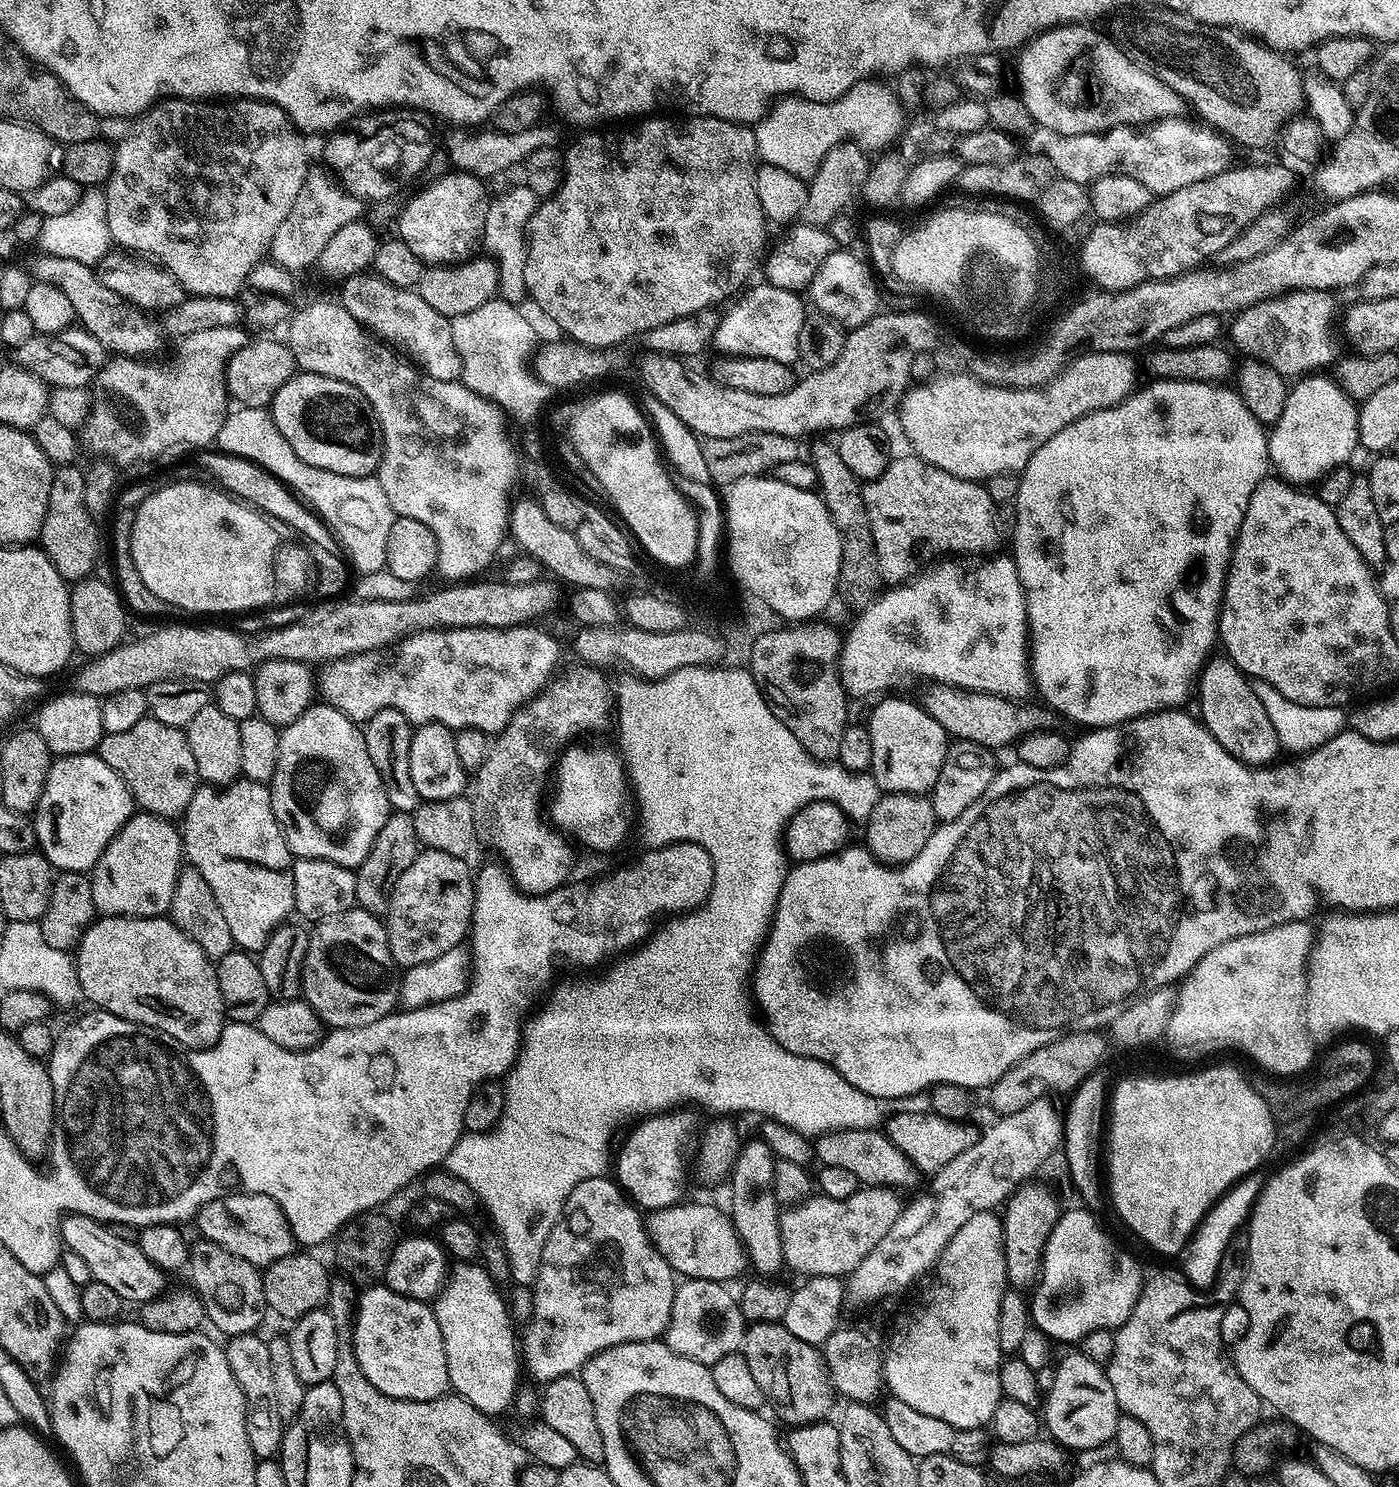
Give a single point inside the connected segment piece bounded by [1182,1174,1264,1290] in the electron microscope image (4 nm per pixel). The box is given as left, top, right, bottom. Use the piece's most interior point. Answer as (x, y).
(1204, 1253)

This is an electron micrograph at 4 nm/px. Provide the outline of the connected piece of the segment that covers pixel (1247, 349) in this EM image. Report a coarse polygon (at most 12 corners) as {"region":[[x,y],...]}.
{"region":[[1284,292],[1235,313],[1235,351],[1285,378],[1338,356],[1332,292]]}

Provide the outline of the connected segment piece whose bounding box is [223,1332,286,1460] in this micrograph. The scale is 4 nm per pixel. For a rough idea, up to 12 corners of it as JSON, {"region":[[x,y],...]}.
{"region":[[268,1340],[223,1345],[246,1398],[246,1438],[260,1460],[284,1441]]}

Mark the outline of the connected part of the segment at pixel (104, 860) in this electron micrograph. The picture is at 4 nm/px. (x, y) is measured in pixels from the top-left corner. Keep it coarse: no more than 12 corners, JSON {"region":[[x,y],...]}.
{"region":[[137,811],[90,870],[100,916],[164,916],[182,832]]}

